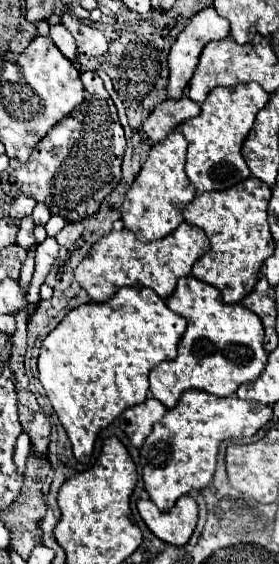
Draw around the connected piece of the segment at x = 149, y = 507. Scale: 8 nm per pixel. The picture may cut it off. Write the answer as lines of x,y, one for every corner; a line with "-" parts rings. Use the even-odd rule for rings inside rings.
190,495
180,497
168,511
160,511
152,501
138,501
138,513
148,529
170,545
186,545
198,521
198,505

